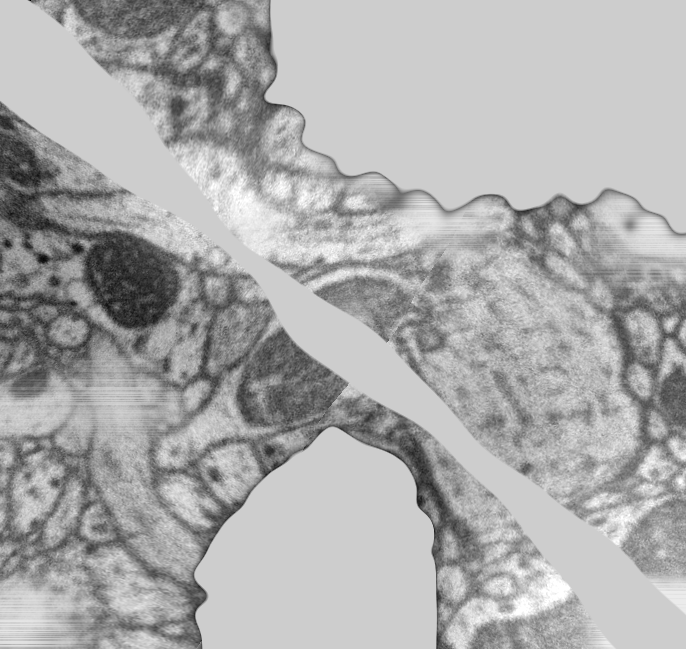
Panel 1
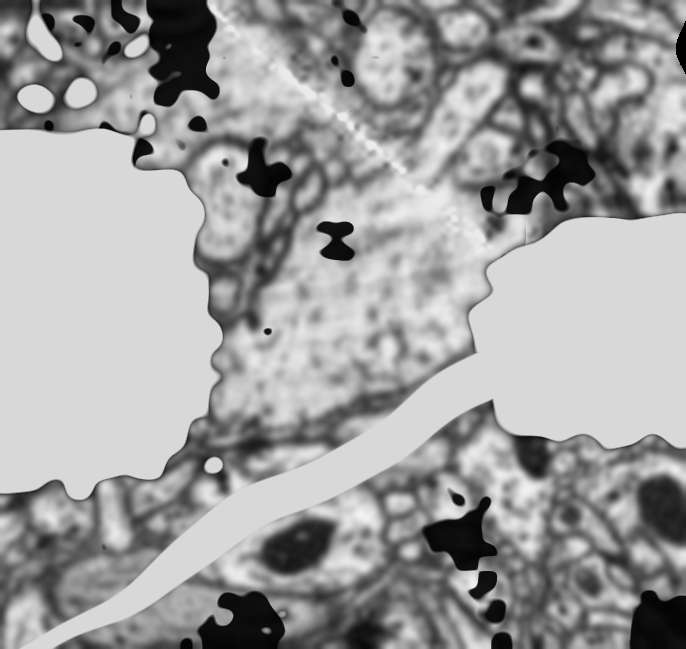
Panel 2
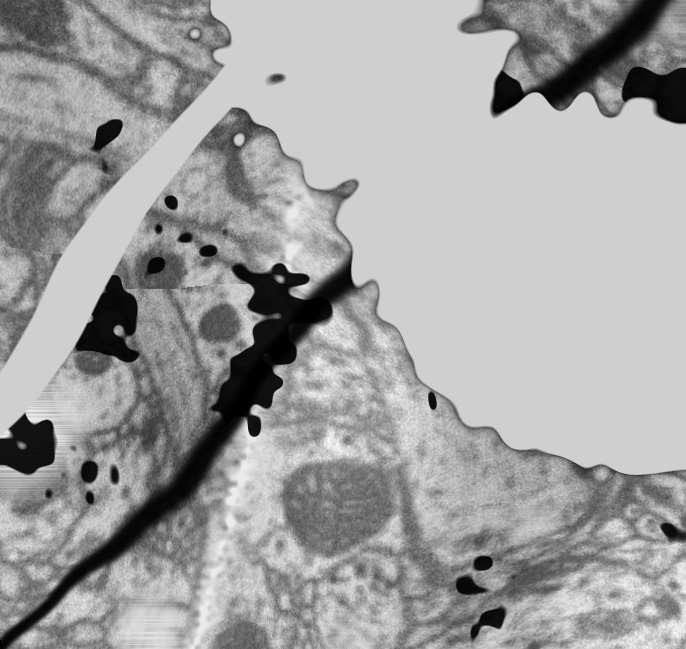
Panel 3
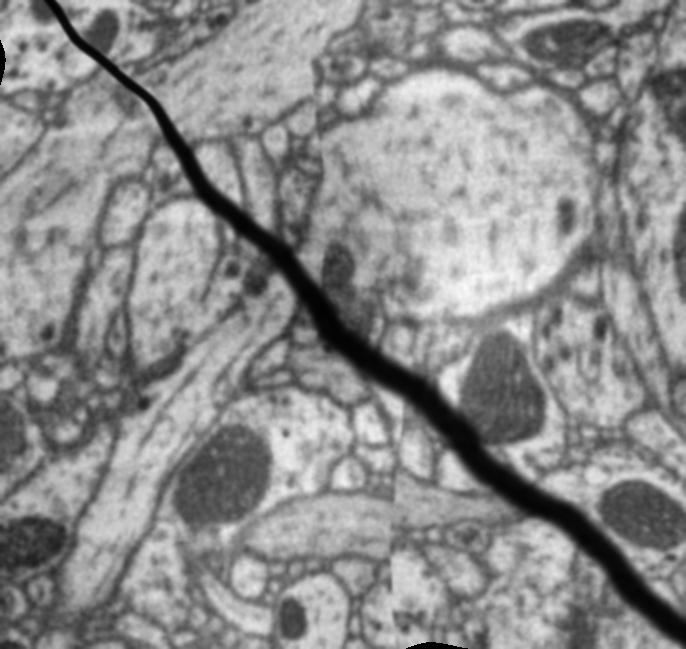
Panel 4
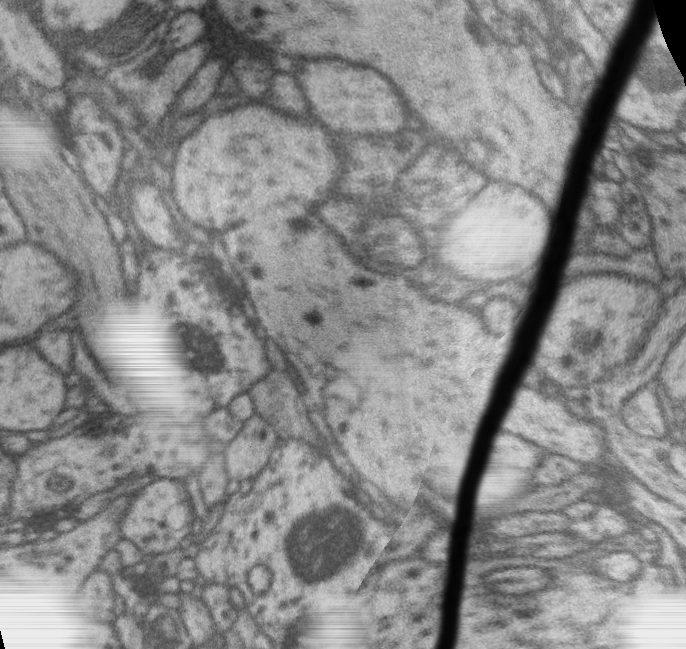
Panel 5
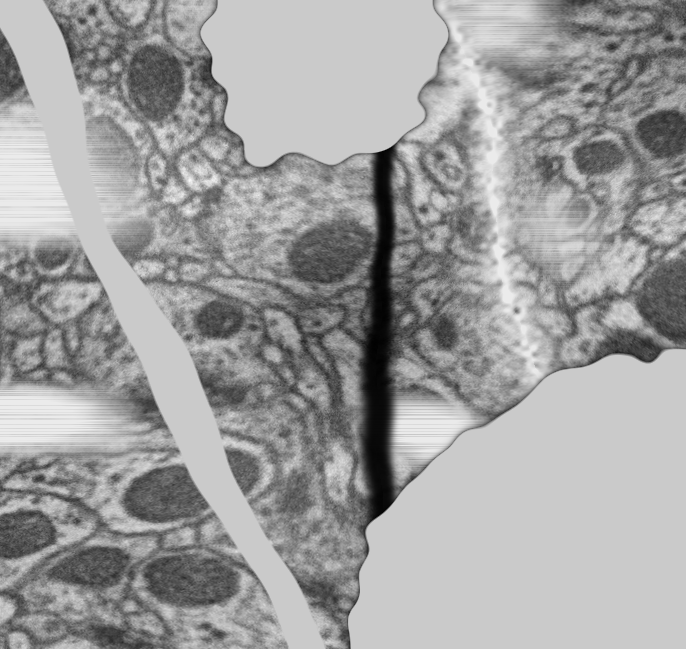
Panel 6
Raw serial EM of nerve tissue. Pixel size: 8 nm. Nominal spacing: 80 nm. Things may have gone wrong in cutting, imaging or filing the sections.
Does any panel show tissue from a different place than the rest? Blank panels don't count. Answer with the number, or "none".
6

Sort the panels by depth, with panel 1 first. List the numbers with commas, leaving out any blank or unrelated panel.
1, 4, 3, 2, 5

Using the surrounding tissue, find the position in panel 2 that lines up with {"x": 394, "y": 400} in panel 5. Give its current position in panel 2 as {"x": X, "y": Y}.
{"x": 386, "y": 298}

